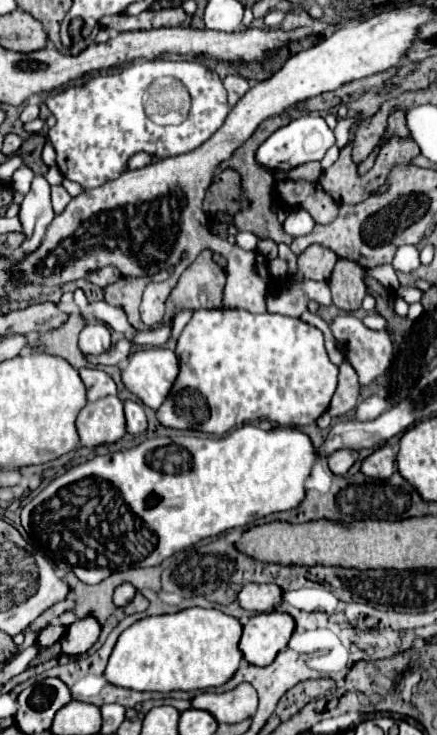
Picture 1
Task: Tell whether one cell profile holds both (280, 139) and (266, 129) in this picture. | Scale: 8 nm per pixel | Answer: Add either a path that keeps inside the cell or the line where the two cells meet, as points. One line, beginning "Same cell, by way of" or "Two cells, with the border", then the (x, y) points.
Two cells, with the border (274, 174), (273, 171), (258, 163), (256, 151), (276, 129), (287, 125), (293, 120), (294, 116)

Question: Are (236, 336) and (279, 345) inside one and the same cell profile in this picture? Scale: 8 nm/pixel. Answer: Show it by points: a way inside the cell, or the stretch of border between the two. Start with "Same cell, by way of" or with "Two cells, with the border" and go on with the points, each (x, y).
Same cell, by way of (257, 344)

